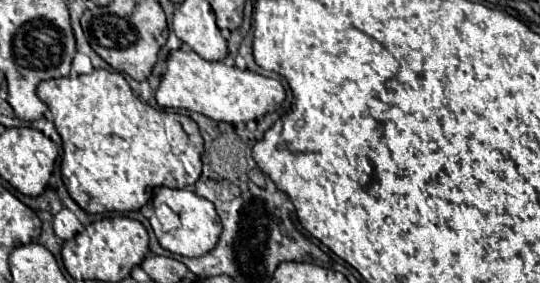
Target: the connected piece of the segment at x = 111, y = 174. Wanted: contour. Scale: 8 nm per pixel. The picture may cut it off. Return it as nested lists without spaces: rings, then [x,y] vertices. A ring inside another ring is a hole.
[[[95,69],[89,75],[47,79],[39,83],[37,95],[43,103],[47,103],[51,113],[55,113],[53,123],[63,139],[61,177],[69,195],[85,213],[139,211],[151,199],[154,188],[163,185],[171,189],[183,189],[199,179],[203,137],[197,123],[187,115],[159,111],[143,103],[131,91],[121,73]]]

